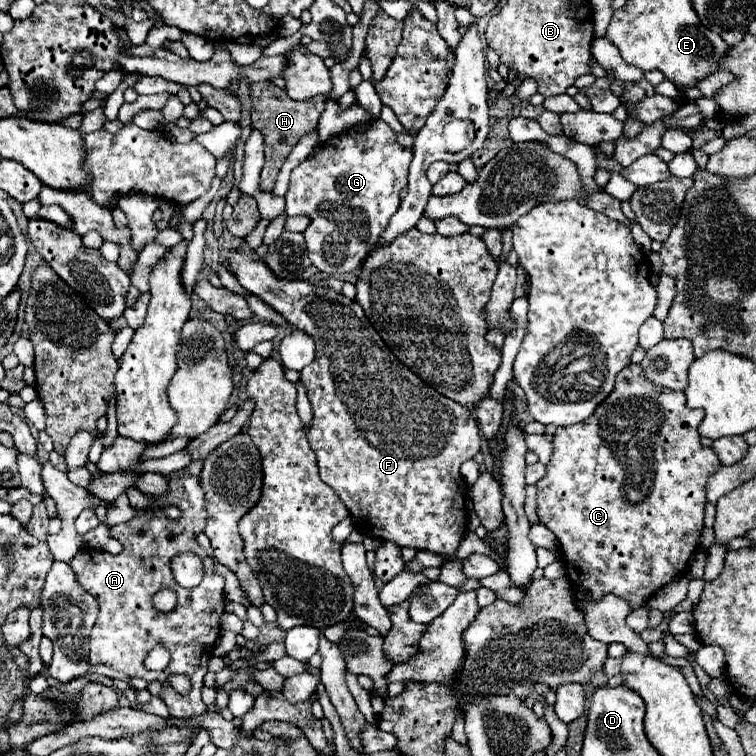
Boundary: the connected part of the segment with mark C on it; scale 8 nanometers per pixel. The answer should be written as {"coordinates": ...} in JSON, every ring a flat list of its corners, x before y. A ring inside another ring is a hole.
{"coordinates":[[631,363,627,369,619,373,619,379,615,381,615,391,607,397,607,403,587,419,587,423,577,423,571,427,557,427,557,433,553,435,553,455,547,465,547,473,541,481,537,481,537,505,539,505,539,519,545,527,549,527,555,537,561,543,561,551,565,555,565,567,569,581,587,591,593,599,599,599,607,593,615,593,617,597,631,603,633,609,637,609,641,603,645,603,655,591,665,587,669,581,685,575,687,563,695,549,699,547,699,535,703,531,703,509,705,509,705,483,707,479,721,467,719,457,711,447,703,447,699,441,697,427,703,419,701,409,687,409,685,405,685,393,683,391,667,391,665,387,659,387,657,383,651,383,643,375,641,363]]}

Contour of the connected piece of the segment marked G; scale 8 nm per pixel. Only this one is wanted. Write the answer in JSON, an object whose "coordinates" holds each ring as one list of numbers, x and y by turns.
{"coordinates":[[379,119,375,123,361,123,329,139,323,145,323,151,319,151,319,155,305,159,301,165,293,169,291,185,285,195,287,215,307,215,311,219,303,235,307,241,309,259,319,271,329,275,343,275,355,271,363,263,367,251,375,247,389,219,399,209,399,191,407,185,411,157,413,151,399,147,397,133]]}

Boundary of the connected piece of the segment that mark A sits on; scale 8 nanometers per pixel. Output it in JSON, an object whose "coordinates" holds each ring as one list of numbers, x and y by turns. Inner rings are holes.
{"coordinates":[[171,473,167,475,167,479,171,493,167,497,159,497,159,503,173,503,181,507,181,521,169,521,159,511,139,511,139,515,129,523,111,527,111,535,119,539,123,545,123,551,119,555,85,547,71,559,71,567,83,589,89,591,99,603,99,617,89,637,91,665,107,665,129,677,161,681,163,691,159,697,167,703,169,713,187,719,203,715,207,711,207,705,201,701,201,687,203,677,207,673,207,661,211,657,213,643,221,629,219,619,223,615,225,597,223,579,213,573,213,561,209,559,205,549,199,547,199,543,195,541,195,535,205,529,205,499,199,479,181,473],[185,551,201,555,205,567,203,581,191,589,181,587,171,571,173,557],[163,587,177,593,177,607,169,613,155,611,151,603,151,597],[153,647,165,647,171,653,171,661,163,671,149,671,145,667,145,657],[171,673,189,675,193,687,187,695,179,695,167,683,167,677]]}

